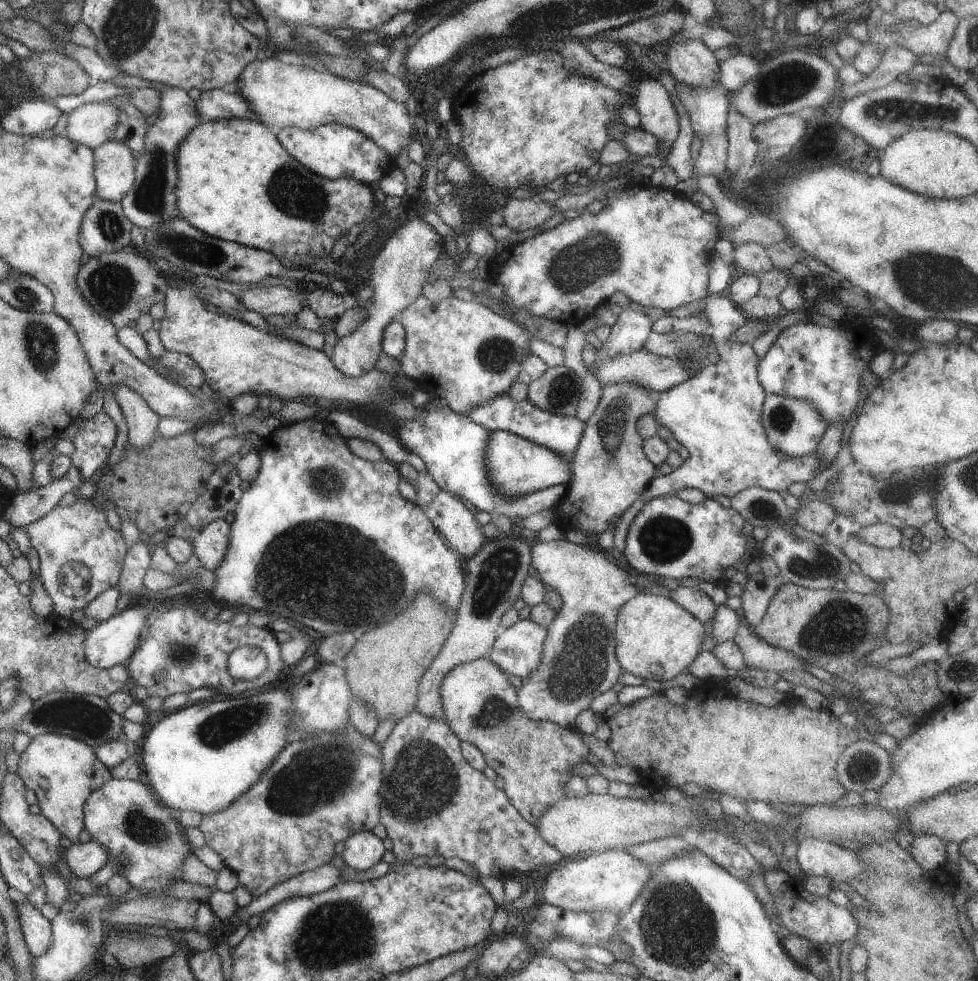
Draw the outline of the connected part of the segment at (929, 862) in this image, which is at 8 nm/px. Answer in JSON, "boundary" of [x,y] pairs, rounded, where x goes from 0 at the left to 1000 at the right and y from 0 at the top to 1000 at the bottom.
{"boundary":[[[935,851],[935,852],[936,856],[934,857],[934,860],[931,861],[931,866],[927,872],[935,874],[937,876],[937,879],[946,888],[953,888],[959,886],[960,884],[967,883],[969,875],[965,856],[955,851]]]}

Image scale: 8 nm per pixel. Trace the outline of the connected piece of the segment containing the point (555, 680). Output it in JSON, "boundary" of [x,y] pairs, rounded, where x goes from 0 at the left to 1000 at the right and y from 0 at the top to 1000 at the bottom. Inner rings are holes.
{"boundary":[[[578,548],[551,550],[544,559],[543,577],[560,599],[571,602],[576,615],[559,638],[552,677],[529,702],[529,719],[542,734],[564,735],[583,742],[607,710],[626,702],[637,686],[629,668],[629,632],[633,620],[654,602],[643,585],[616,564]]]}

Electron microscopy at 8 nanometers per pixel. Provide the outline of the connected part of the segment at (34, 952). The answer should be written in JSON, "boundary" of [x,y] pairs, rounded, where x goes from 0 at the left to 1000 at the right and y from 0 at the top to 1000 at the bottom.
{"boundary":[[[27,915],[17,919],[25,958],[33,976],[45,972],[52,961],[52,940],[43,931],[27,920]]]}

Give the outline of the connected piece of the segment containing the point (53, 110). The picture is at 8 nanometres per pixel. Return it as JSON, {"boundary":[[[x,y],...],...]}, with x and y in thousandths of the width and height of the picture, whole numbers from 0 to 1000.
{"boundary":[[[47,103],[14,104],[2,118],[1,129],[8,135],[30,140],[55,130],[63,113]]]}

